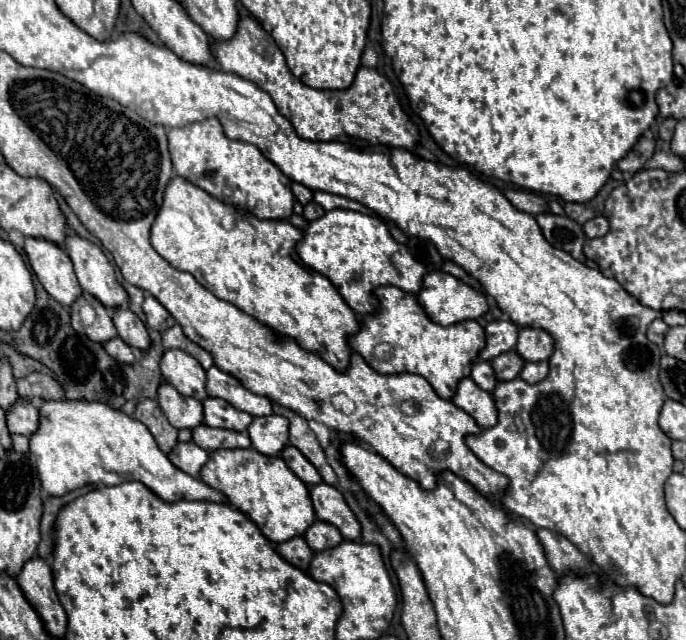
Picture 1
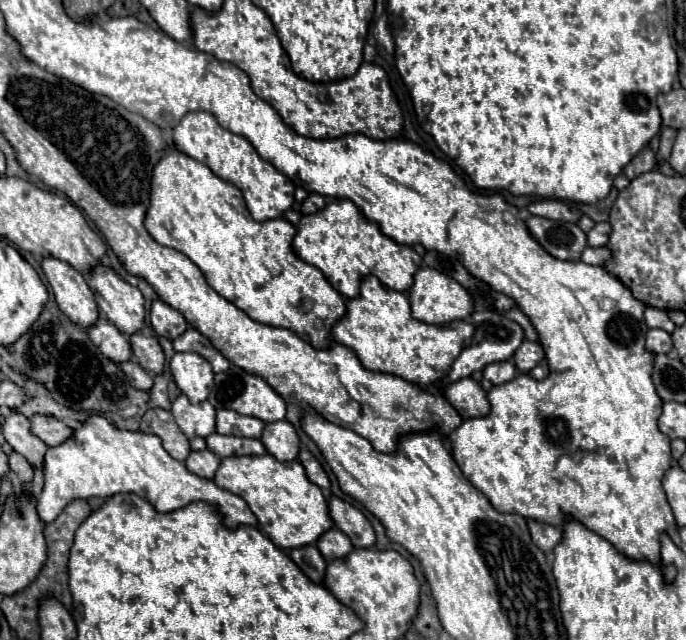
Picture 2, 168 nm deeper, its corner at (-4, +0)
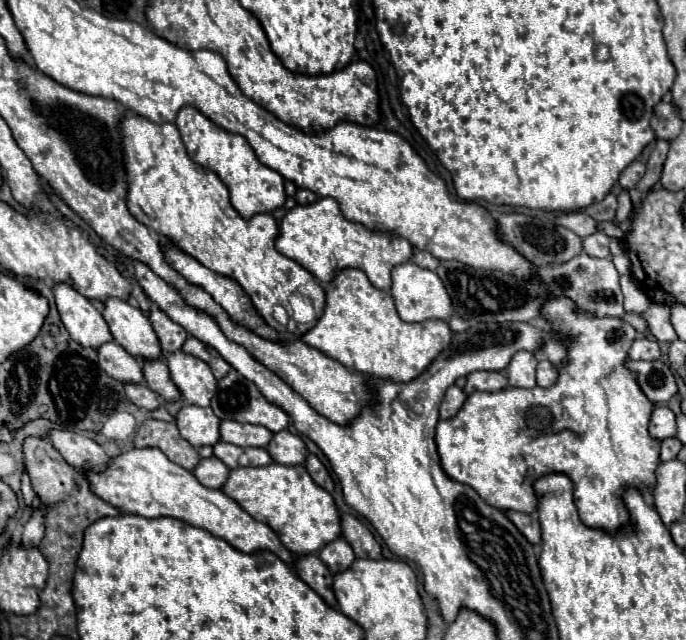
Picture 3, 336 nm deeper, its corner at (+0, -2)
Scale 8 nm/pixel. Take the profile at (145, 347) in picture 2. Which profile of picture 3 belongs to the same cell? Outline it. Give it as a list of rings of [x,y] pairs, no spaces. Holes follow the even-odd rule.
[[[157,359],[155,363],[143,363],[143,375],[145,375],[145,383],[151,391],[155,391],[157,395],[161,395],[165,401],[179,401],[181,393],[175,387],[175,383],[171,381],[171,375],[167,371],[167,365]]]

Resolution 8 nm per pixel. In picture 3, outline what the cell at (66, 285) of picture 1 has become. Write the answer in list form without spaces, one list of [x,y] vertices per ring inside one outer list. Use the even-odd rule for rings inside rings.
[[[57,283],[53,289],[61,321],[67,327],[71,339],[75,339],[83,347],[93,349],[99,349],[103,343],[113,341],[107,321],[89,299],[85,299],[65,283]]]

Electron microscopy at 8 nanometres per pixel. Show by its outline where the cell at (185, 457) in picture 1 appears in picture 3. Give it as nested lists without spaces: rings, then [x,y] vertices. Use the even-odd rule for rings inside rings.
[[[209,457],[209,459],[201,459],[193,475],[199,479],[201,485],[211,487],[211,489],[221,489],[229,477],[229,469],[217,457]]]

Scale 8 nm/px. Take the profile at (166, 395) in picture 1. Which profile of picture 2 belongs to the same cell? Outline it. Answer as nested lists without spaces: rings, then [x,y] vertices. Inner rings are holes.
[[[179,395],[171,405],[171,415],[189,439],[207,437],[215,431],[215,409],[209,401],[191,405],[185,395]]]

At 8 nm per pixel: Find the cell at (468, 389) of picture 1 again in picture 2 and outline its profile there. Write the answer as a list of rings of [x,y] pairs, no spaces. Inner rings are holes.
[[[463,377],[463,379],[447,385],[443,395],[459,411],[459,415],[463,419],[489,415],[487,391],[473,377]]]

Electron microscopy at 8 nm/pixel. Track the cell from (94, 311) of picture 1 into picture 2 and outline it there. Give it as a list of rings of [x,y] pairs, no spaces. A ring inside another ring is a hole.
[[[99,317],[85,331],[91,337],[91,341],[101,349],[101,353],[105,357],[111,357],[111,361],[119,363],[119,361],[127,361],[127,357],[131,357],[131,345],[129,345],[127,335],[123,335],[119,329],[115,329],[115,325],[111,325],[111,321]]]

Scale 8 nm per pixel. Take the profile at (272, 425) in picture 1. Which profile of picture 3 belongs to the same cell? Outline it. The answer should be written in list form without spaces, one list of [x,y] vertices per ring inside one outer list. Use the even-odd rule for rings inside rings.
[[[279,431],[273,435],[269,447],[267,447],[269,455],[273,457],[275,463],[281,465],[303,465],[309,451],[303,443],[303,439],[299,435],[293,435],[289,431]]]

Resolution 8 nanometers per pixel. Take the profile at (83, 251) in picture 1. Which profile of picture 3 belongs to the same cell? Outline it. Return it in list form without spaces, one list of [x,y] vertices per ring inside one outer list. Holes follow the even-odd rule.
[[[107,299],[103,317],[113,333],[113,339],[139,361],[161,359],[163,351],[149,319],[133,305],[121,299]]]

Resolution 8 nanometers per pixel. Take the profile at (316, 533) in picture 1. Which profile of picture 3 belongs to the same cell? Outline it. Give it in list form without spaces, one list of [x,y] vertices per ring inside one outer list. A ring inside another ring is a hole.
[[[339,537],[331,543],[327,543],[321,551],[319,551],[319,559],[333,571],[333,573],[341,573],[347,571],[347,567],[351,567],[351,563],[355,561],[355,553],[351,549],[351,545]]]

